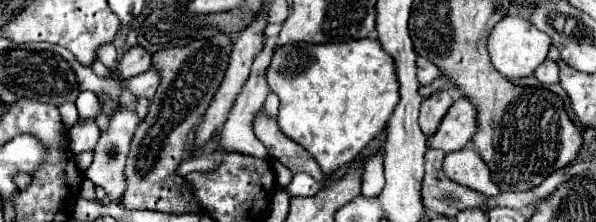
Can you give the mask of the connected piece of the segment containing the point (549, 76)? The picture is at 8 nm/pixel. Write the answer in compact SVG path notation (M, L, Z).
M545 60L537 70L535 78L542 84L555 84L559 82L559 66L553 60Z

